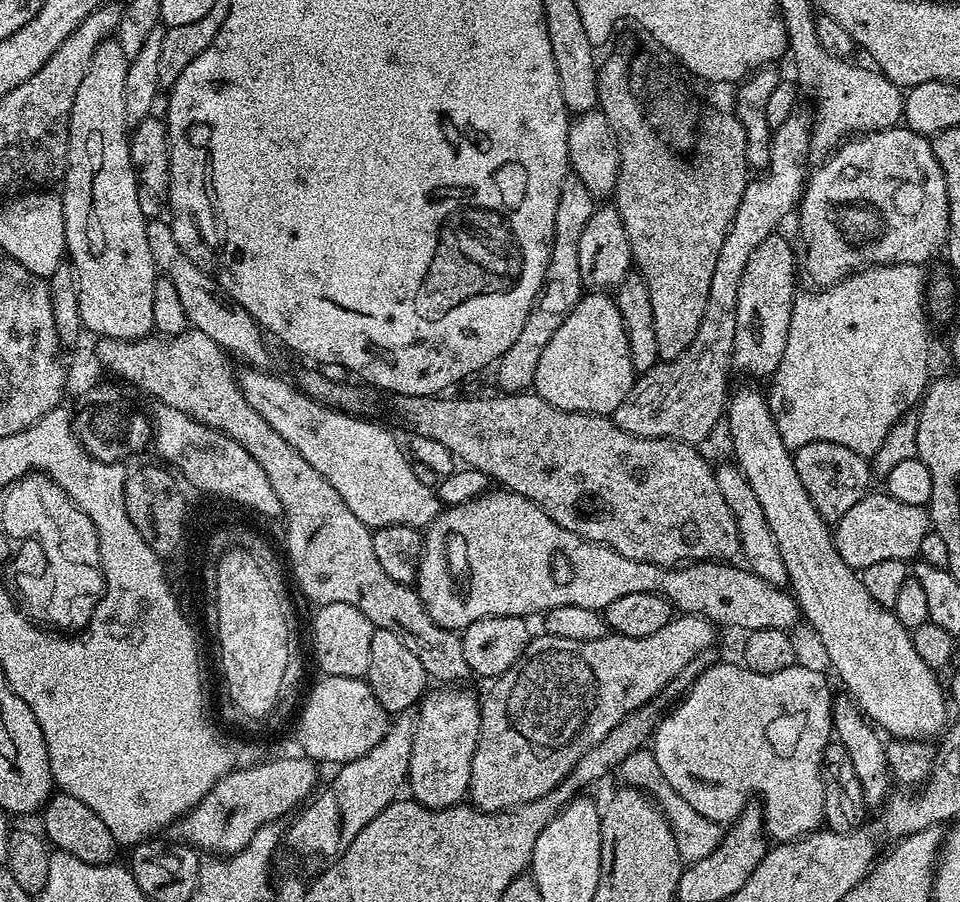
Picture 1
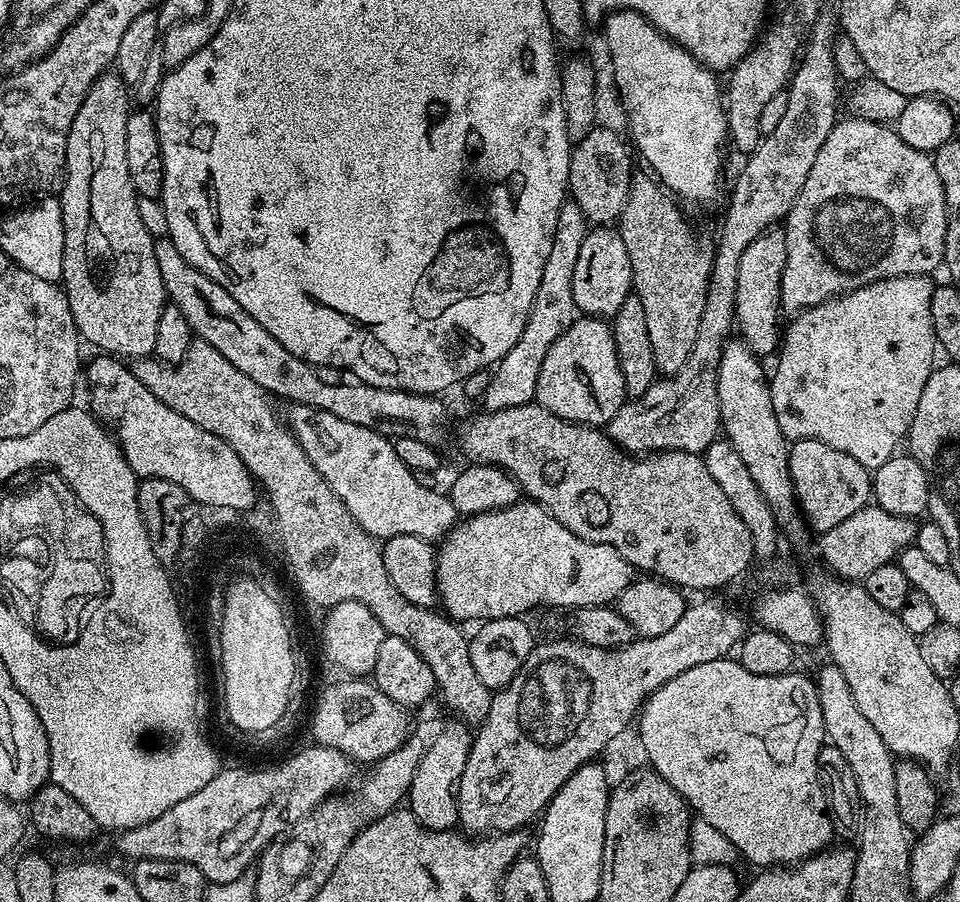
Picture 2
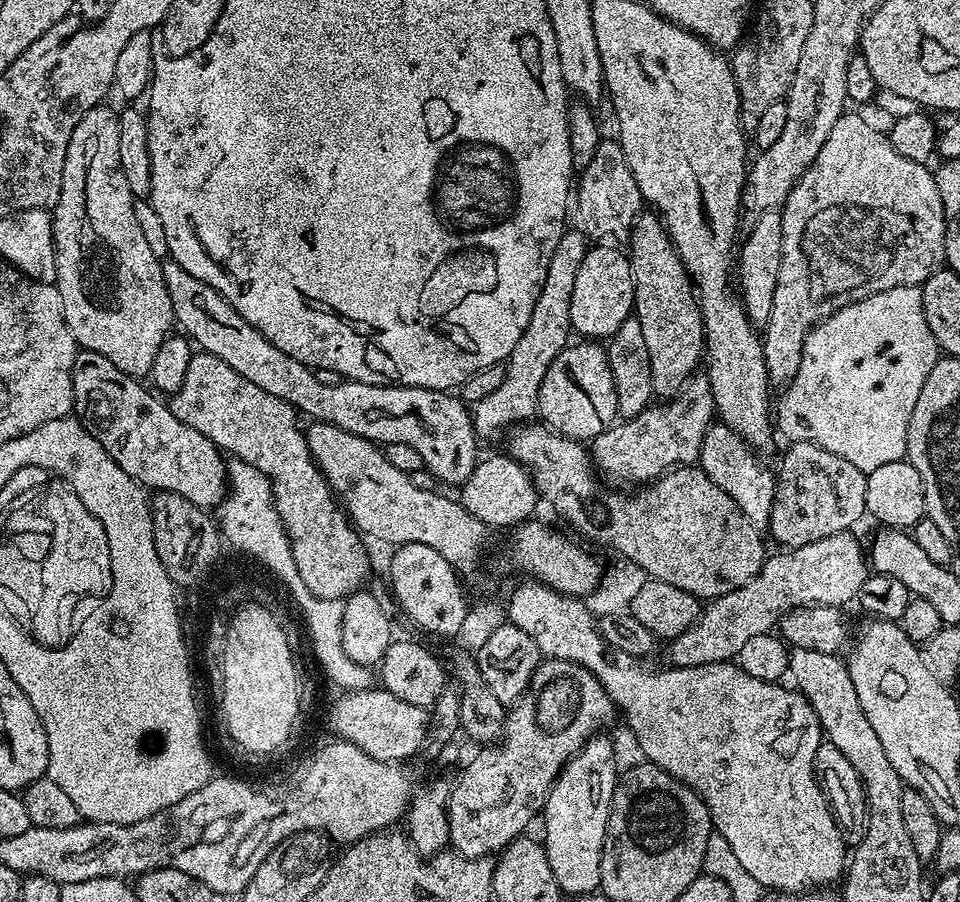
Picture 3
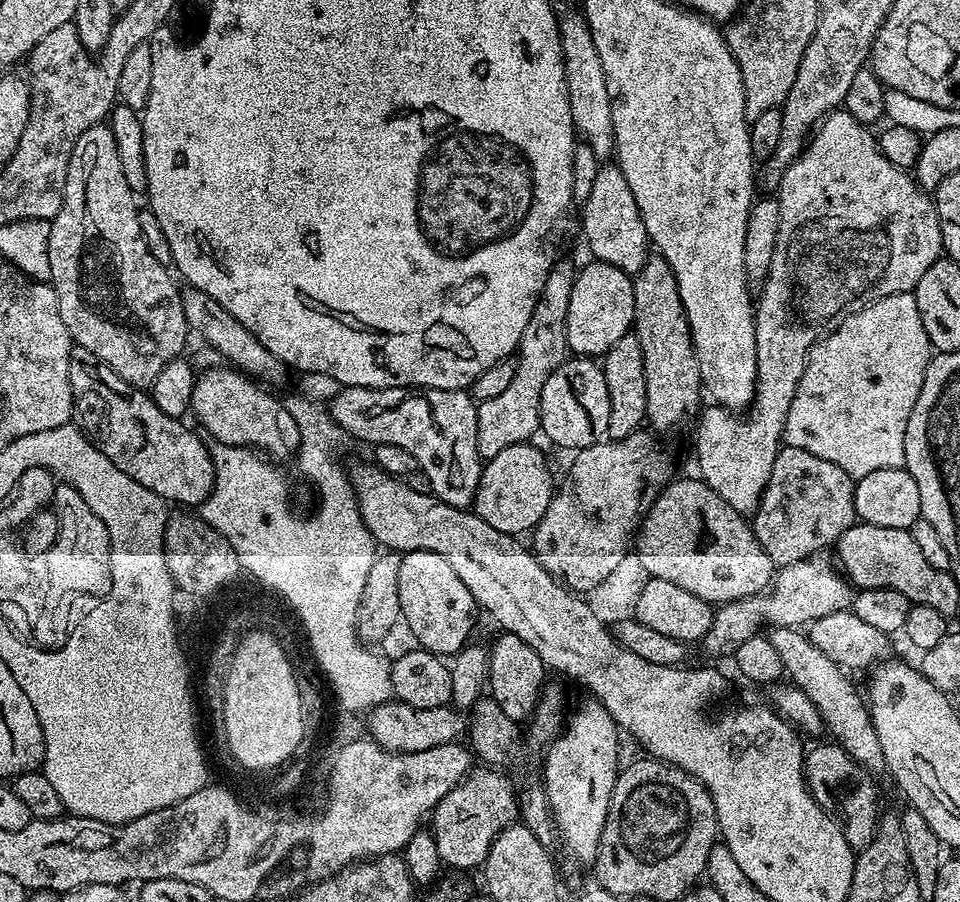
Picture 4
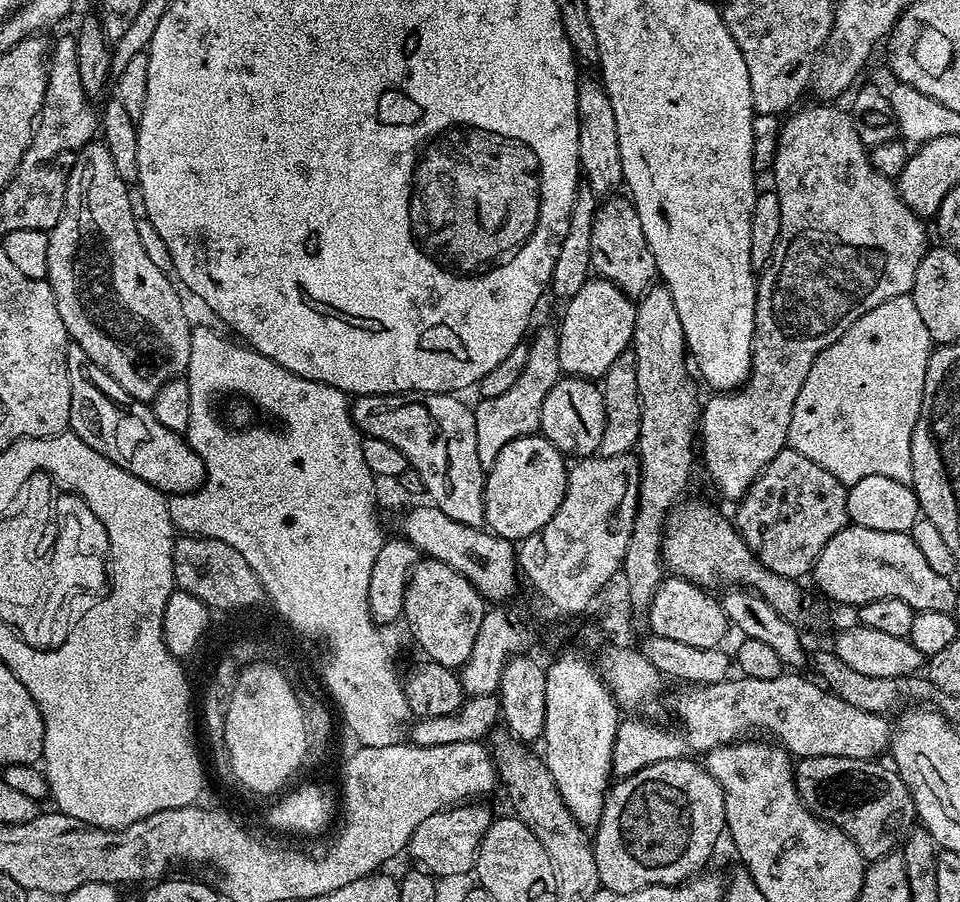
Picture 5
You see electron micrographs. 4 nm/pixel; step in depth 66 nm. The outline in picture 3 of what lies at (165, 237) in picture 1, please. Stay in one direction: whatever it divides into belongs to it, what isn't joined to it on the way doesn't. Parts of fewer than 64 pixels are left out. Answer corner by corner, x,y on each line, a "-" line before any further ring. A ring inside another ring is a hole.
165,259
162,263
162,278
166,278
166,291
170,294
172,319
182,327
183,335
199,351
222,358
226,366
238,370
242,378
254,382
254,386
282,398
297,413
304,412
313,421
333,424
338,430
358,434
360,438
373,440
381,446
394,442
406,442
406,446
422,454
422,462
429,472
436,475
441,485
459,486
470,478
474,470
476,453
476,427
472,425
469,405
459,395
433,388
401,388
399,384
367,384
357,380
341,379
340,384
327,384
313,369
307,368
298,358
282,354
214,286
206,286
194,274
182,270
178,262

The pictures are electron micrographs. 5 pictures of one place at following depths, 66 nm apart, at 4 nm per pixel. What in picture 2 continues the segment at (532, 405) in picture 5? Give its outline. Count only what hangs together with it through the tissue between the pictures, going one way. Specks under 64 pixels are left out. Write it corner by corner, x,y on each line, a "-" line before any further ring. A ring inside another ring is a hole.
566,202
558,214
558,226
554,230
554,246
550,246
546,266
542,266
542,282
538,282
538,294
534,294
526,326
522,326
518,342
514,342
514,346
506,350
506,354
499,364
495,365
489,378
489,385
486,386
482,397
483,407
487,411
506,410
510,406
522,406
535,401
538,374
542,370
542,361
546,358
546,353
578,319
574,302
574,266
578,263
582,238
586,238
588,231
590,225
584,217
583,210
575,202

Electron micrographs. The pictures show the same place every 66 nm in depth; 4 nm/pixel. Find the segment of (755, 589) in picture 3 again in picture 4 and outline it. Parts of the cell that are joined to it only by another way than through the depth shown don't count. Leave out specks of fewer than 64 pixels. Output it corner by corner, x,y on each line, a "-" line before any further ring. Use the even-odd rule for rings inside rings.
817,554
802,558
793,564
785,564
773,575
772,587
767,592
762,592
758,596
746,596
741,600
732,600
728,604
719,605
713,611
712,625
703,638
702,647
712,656
731,657
738,650
738,646
742,642
746,642
746,638
757,635
763,629
760,627
763,626
764,620
768,623
768,626
795,628
797,626
807,626
813,620
822,618
826,614
845,611
852,602
854,595
853,585
841,575
837,565
833,561
832,565
826,557
827,555

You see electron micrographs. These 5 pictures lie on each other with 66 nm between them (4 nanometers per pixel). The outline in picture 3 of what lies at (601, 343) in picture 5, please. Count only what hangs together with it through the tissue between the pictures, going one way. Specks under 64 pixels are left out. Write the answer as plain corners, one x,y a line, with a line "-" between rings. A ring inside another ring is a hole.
596,242
589,247
588,252
582,258
582,267
578,270
578,278
574,281
574,294
570,294
570,322
572,323
572,331
580,338
607,338
614,334
614,330
618,330
618,326
622,326
622,322
626,322
628,316
634,312
634,278
632,277
632,261
627,255
624,256
619,252
619,247
613,246
608,242

